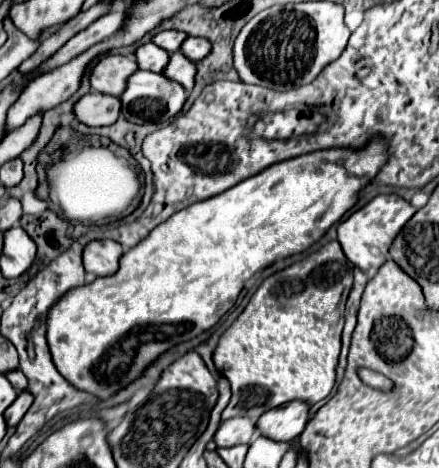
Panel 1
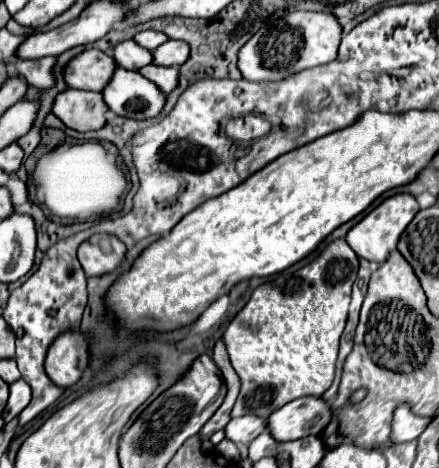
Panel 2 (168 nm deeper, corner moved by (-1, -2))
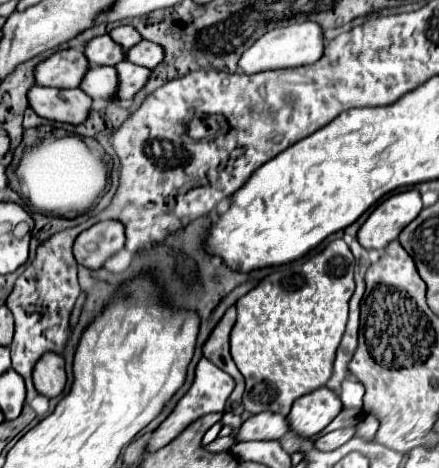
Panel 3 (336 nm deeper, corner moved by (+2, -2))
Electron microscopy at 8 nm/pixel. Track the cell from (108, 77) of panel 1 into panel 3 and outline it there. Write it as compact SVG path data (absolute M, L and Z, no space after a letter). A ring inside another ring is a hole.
M69 48L55 52L35 68L35 80L39 86L51 88L79 88L81 78L89 70L89 60L81 50Z

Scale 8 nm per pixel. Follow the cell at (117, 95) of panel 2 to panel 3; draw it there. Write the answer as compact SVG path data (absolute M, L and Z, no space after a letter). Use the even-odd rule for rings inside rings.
M99 66L91 68L83 82L81 90L87 92L93 100L103 100L103 102L115 102L117 96L117 70L111 66Z

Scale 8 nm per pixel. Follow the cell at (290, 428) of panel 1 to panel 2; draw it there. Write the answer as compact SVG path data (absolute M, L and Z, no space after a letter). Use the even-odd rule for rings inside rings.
M304 396L288 402L268 418L270 434L280 442L320 434L332 418L332 408L322 398Z

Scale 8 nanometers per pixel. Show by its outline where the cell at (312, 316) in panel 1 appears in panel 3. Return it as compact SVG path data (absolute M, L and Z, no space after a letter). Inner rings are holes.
M333 240L325 250L303 262L279 266L275 272L263 278L259 286L239 298L239 302L235 304L237 322L231 330L231 356L239 372L245 376L247 386L243 394L243 406L247 412L257 414L269 410L285 416L299 396L305 396L327 384L327 380L331 378L335 350L347 324L349 298L355 290L353 268L355 258L349 246L343 240Z

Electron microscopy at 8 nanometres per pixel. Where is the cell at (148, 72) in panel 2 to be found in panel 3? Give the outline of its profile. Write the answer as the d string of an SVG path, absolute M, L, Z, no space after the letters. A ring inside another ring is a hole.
M119 62L117 74L119 74L117 102L131 100L151 78L151 70L145 70L143 66L133 66L131 62Z

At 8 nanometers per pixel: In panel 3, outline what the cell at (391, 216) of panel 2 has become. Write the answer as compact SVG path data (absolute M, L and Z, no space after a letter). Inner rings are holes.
M417 190L391 194L369 214L365 224L359 228L359 244L367 250L383 252L385 246L393 242L411 220L415 220L421 208L423 204Z

